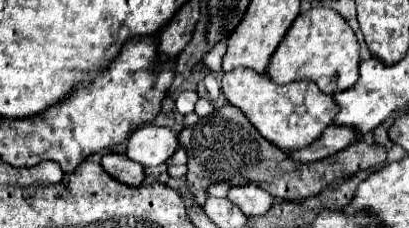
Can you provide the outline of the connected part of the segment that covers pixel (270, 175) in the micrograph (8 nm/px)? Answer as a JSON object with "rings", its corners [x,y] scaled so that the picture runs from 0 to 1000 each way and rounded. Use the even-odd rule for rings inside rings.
{"rings":[[[548,452],[533,487],[509,513],[494,513],[479,548],[450,557],[435,592],[440,636],[460,671],[460,759],[455,811],[484,899],[494,899],[509,864],[504,829],[528,794],[562,794],[567,811],[601,811],[621,803],[650,838],[660,838],[680,873],[699,882],[733,882],[758,855],[778,855],[807,803],[861,776],[875,750],[910,741],[944,697],[944,654],[924,627],[895,627],[890,610],[861,618],[846,654],[807,680],[802,697],[782,697],[773,715],[719,715],[694,662],[675,636],[655,627],[621,548],[601,522],[601,504],[562,461]]]}

